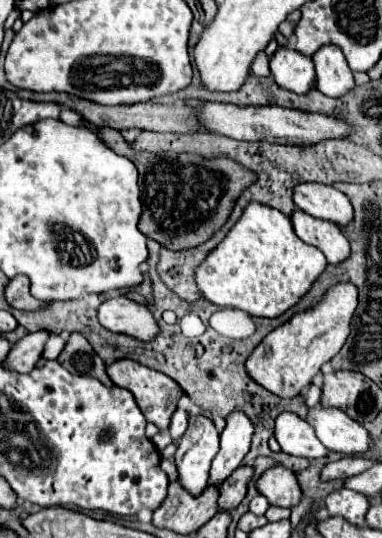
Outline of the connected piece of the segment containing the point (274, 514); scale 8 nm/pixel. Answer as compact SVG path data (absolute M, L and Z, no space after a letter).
M271 506L265 514L265 518L269 522L277 522L277 520L283 520L283 518L289 518L291 516L291 510L289 508L281 508L281 506Z

